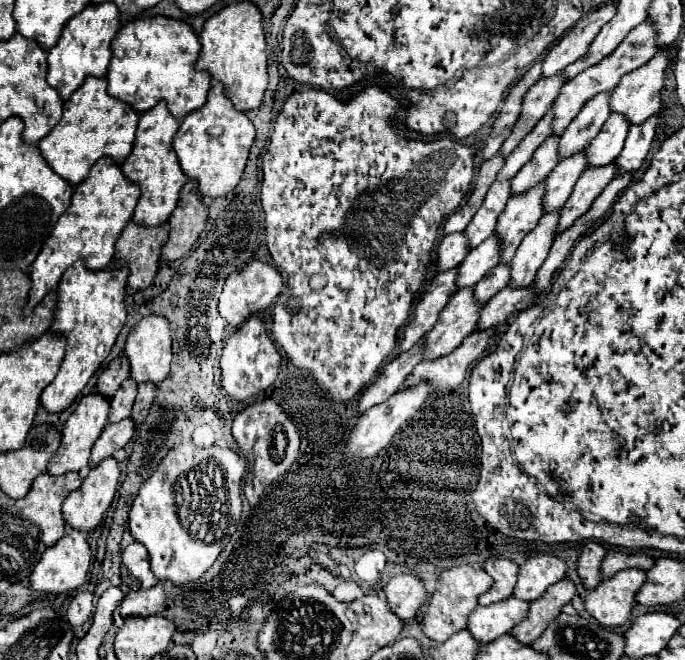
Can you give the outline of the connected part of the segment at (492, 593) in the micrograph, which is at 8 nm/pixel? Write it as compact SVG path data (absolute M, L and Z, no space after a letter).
M491 557L485 561L485 571L493 577L493 587L479 597L481 605L491 605L503 599L509 599L513 595L517 575L519 575L519 565L503 559L503 557Z

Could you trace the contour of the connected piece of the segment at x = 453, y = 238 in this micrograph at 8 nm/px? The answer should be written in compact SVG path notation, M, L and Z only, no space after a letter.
M461 231L461 233L451 233L447 235L439 249L437 249L437 265L439 265L439 271L447 271L447 269L453 269L453 267L459 267L459 263L465 259L465 255L469 253L471 247L467 247L467 235Z

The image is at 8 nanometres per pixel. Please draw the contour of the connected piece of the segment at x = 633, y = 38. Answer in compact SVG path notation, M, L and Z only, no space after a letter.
M645 21L641 25L637 25L621 43L619 47L603 61L599 61L595 67L587 67L587 71L581 71L575 79L567 81L565 87L561 89L557 101L553 103L553 113L555 113L555 123L553 123L553 133L561 135L565 131L565 127L571 123L571 119L579 113L579 109L583 107L583 103L587 103L589 99L593 99L597 93L603 91L611 91L611 87L615 87L615 83L619 83L619 79L635 69L639 69L641 65L645 65L649 59L653 59L653 55L657 53L655 47L657 39L655 39L655 27L651 27L651 21Z

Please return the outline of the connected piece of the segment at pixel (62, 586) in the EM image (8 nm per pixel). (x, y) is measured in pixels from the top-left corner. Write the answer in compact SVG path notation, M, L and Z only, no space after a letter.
M71 529L55 543L55 547L43 551L39 563L31 573L31 589L45 591L45 593L63 593L69 589L77 589L85 583L89 567L91 567L91 547L87 535L83 535L83 531Z

